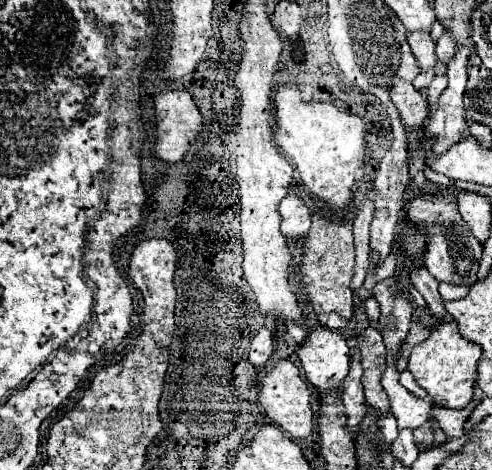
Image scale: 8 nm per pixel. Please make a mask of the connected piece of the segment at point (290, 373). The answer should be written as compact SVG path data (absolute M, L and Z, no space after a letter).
M280 360L264 376L262 392L260 392L260 404L264 406L270 420L278 428L282 428L288 436L306 438L306 436L310 436L314 432L314 412L312 412L312 406L310 406L310 390L306 386L306 382L300 378L300 372L292 362Z

